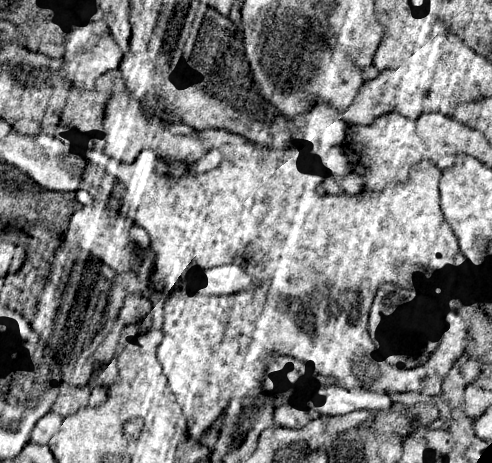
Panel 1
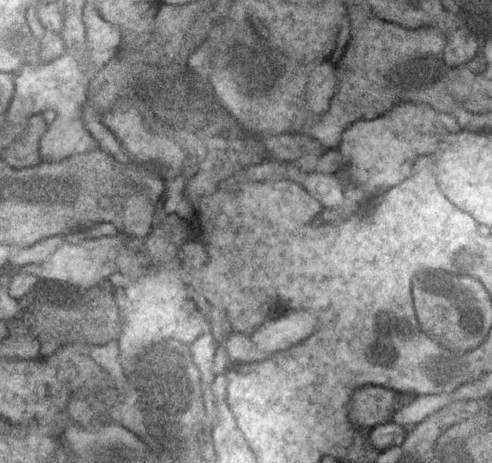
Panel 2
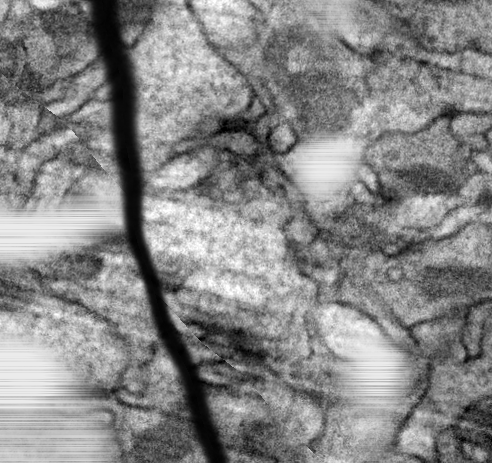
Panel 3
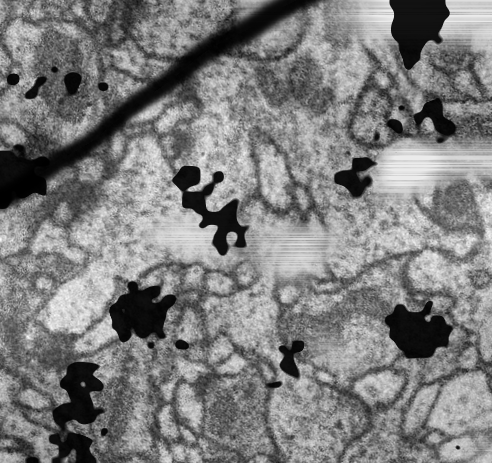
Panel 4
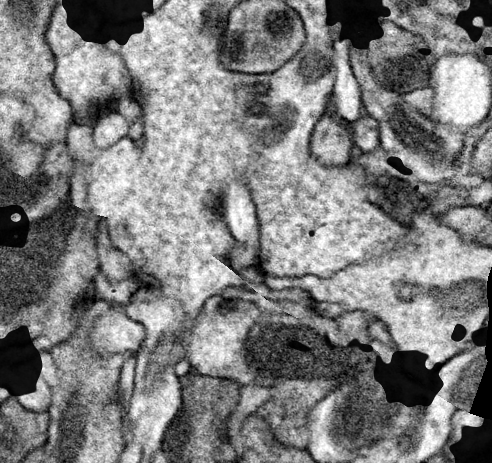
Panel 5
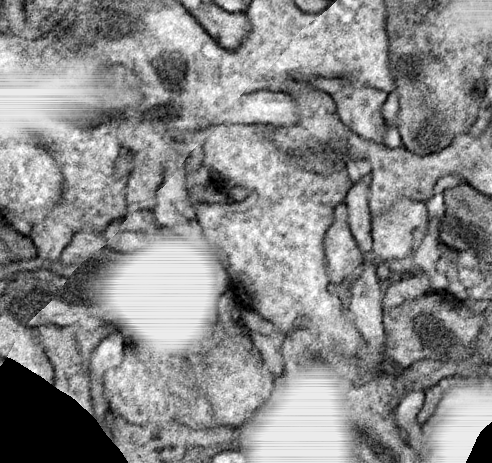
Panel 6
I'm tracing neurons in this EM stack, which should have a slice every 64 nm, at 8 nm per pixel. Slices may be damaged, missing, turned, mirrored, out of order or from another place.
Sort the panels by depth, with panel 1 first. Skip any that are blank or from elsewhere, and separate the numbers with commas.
1, 5, 2, 3, 4, 6

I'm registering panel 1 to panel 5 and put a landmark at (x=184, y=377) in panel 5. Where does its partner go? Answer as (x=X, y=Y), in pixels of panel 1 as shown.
(x=73, y=196)

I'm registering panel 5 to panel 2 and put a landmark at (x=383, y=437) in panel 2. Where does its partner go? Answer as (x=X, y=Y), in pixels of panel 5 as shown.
(x=365, y=136)

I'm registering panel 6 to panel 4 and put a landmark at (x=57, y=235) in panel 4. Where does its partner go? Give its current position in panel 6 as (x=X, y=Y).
(x=268, y=331)

